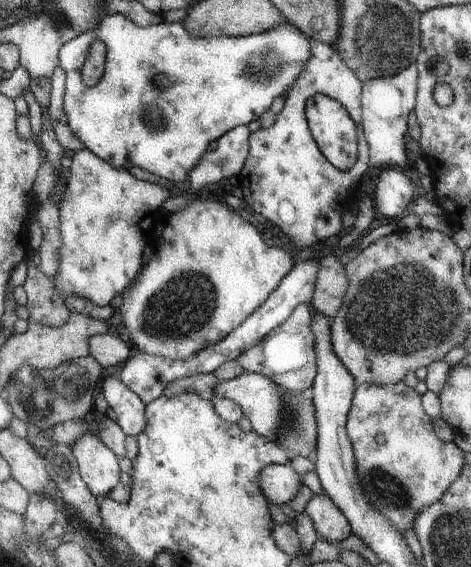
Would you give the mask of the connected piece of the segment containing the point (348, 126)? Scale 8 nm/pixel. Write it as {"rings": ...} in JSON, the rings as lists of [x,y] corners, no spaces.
{"rings":[[[315,94],[307,99],[306,117],[311,134],[327,160],[343,171],[352,168],[358,157],[357,125],[347,110],[343,108],[343,104],[328,95]]]}

